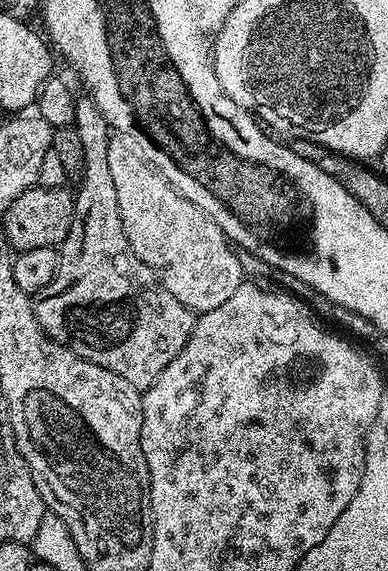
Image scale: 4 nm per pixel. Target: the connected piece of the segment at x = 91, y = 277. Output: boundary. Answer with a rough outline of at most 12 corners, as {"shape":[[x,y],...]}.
{"shape":[[109,123],[83,142],[73,285],[35,304],[50,340],[144,390],[195,313],[123,234]]}

